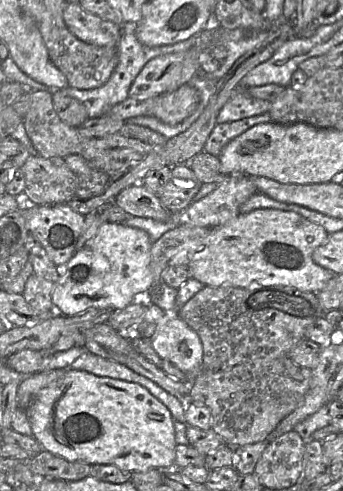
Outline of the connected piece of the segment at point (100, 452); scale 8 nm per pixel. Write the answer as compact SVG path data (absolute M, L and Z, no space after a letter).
M68 368L60 379L38 393L28 408L28 418L33 436L43 449L69 461L110 464L129 472L176 466L174 418L163 402L138 383Z

